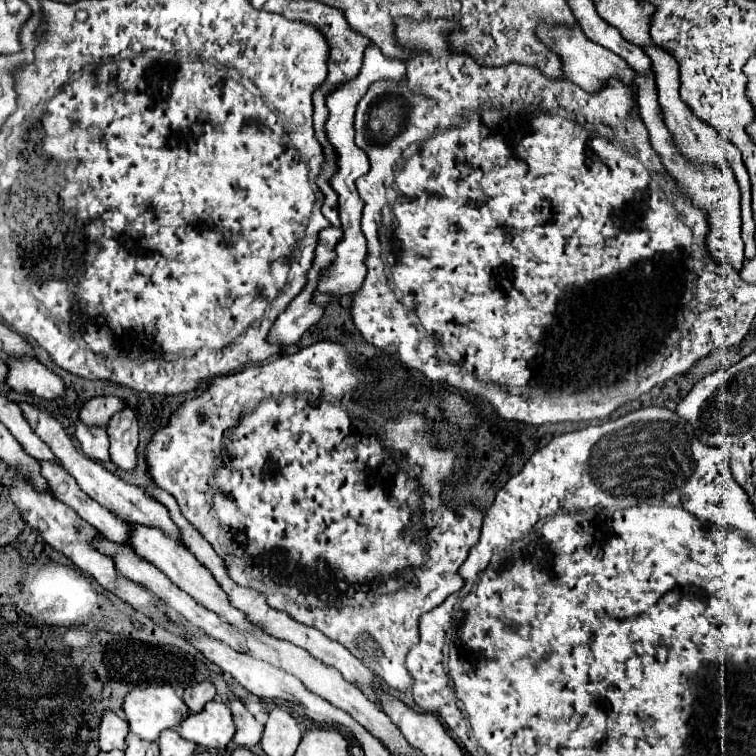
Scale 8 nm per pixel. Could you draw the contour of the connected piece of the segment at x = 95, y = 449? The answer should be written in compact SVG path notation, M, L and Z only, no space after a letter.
M79 419L75 423L75 427L77 427L75 437L77 437L79 445L81 445L81 451L91 459L109 461L109 439L107 439L105 429L89 427Z

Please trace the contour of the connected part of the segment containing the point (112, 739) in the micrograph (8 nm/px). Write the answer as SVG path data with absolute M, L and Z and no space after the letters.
M105 711L101 715L99 723L99 747L101 751L111 751L111 749L125 749L125 737L129 733L129 725L123 717Z

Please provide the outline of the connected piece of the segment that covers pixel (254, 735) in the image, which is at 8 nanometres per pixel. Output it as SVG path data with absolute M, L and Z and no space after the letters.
M231 699L227 705L233 713L233 723L237 729L233 743L237 747L251 747L251 745L259 743L261 733L263 733L263 725L245 709L245 705L239 699Z

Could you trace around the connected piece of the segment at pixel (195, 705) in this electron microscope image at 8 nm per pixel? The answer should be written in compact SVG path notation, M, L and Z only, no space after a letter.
M201 681L193 687L187 687L183 693L183 701L189 705L191 711L201 711L207 701L215 697L215 685L209 681Z

